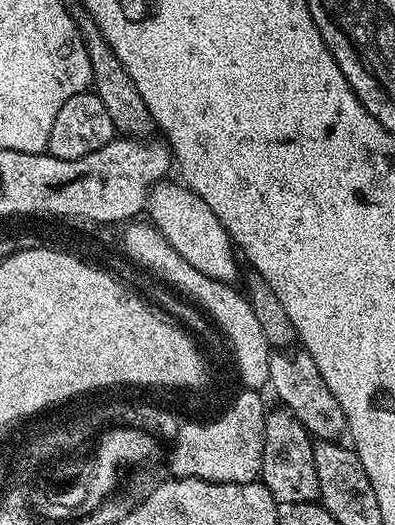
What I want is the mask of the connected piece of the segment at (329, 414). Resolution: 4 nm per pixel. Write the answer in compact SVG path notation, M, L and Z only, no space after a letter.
M288 347L272 352L269 359L270 388L280 397L282 404L296 419L306 427L312 438L319 441L338 442L339 437L348 432L345 411L341 411L341 403L329 391L325 379L321 379L321 371L317 371L317 363L302 347Z

